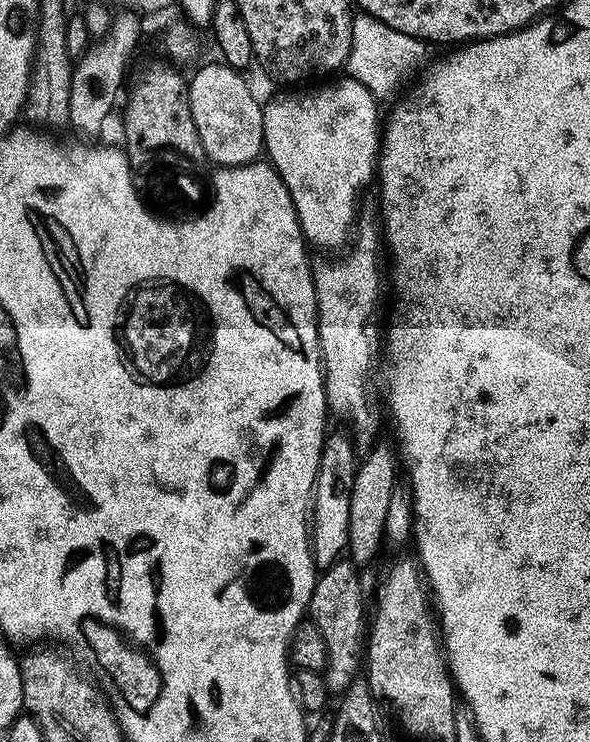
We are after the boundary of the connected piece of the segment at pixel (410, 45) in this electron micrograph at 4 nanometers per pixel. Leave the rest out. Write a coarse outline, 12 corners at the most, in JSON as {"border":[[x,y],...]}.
{"border":[[352,18],[346,72],[385,102],[429,63],[425,41]]}

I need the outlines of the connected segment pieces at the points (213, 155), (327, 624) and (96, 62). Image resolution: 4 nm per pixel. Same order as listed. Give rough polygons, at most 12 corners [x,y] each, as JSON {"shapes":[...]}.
{"shapes":[[[237,69],[190,76],[204,155],[225,168],[257,163],[264,110]],[[341,558],[316,581],[309,621],[326,641],[322,675],[343,695],[362,666],[359,569]],[[121,11],[72,70],[68,124],[96,138],[115,110],[141,17]]]}

